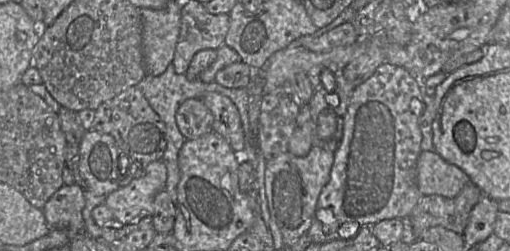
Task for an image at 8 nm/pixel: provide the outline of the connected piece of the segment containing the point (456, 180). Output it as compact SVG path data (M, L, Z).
M423 151L417 162L418 188L423 196L441 195L457 197L464 186L471 182L460 168L444 160L435 151Z

